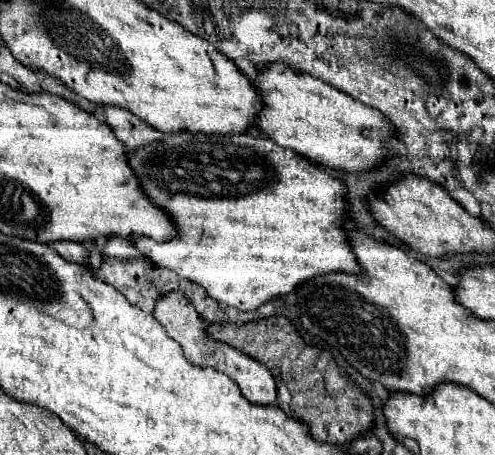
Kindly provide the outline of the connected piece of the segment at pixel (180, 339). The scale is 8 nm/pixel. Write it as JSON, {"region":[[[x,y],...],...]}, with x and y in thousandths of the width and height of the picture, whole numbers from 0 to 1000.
{"region":[[[343,642],[343,646],[323,651],[307,695],[331,716],[339,738],[352,743],[368,760],[372,782],[376,782],[380,796],[388,796],[392,804],[404,804],[404,809],[424,804],[424,809],[457,822],[465,835],[473,835],[481,844],[489,870],[501,884],[513,884],[513,888],[525,888],[525,892],[554,892],[554,884],[558,884],[558,844],[554,844],[554,831],[549,831],[545,813],[537,813],[537,804],[525,804],[525,796],[513,796],[509,787],[497,787],[497,778],[489,778],[485,769],[473,769],[457,756],[420,747],[416,725],[412,725],[416,721],[412,703],[400,695],[392,673],[372,655],[368,642]]]}

